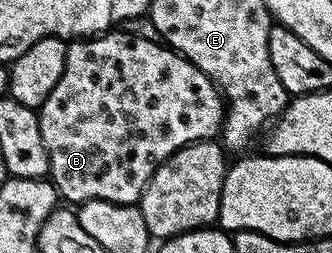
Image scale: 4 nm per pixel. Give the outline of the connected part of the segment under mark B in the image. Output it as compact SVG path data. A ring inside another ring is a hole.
M110 29L70 42L65 48L63 77L59 77L39 109L37 120L49 154L48 178L57 188L58 196L69 205L92 199L140 204L141 194L155 169L167 157L189 143L216 140L225 122L227 104L221 92L190 59L184 59L156 38L144 39L121 30L125 29Z

